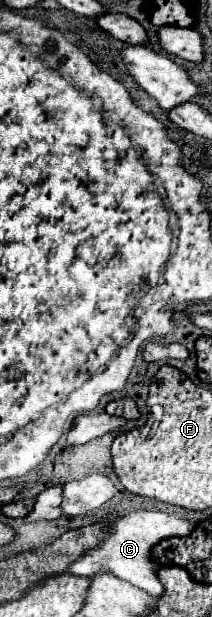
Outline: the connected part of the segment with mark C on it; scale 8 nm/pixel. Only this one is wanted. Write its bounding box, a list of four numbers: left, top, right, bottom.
[69,512,193,598]

